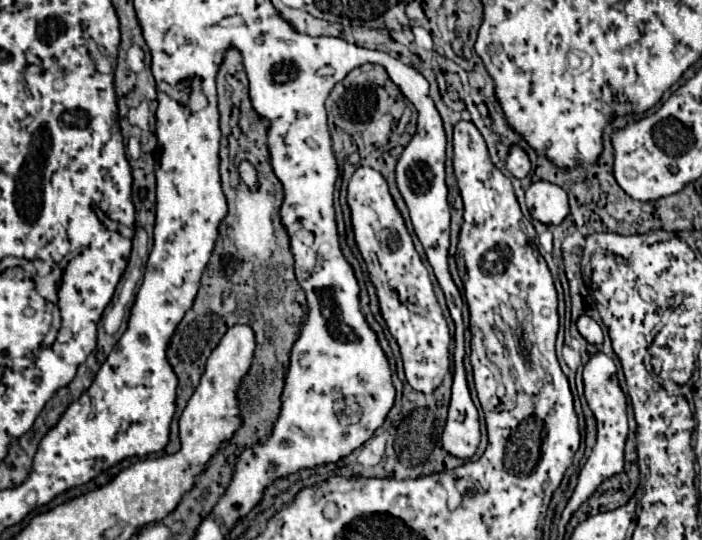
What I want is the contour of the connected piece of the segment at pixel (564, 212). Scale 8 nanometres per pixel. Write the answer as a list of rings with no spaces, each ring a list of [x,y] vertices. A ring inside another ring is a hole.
[[[534,182],[526,188],[526,206],[534,220],[550,226],[560,224],[568,214],[568,194],[550,182]]]

